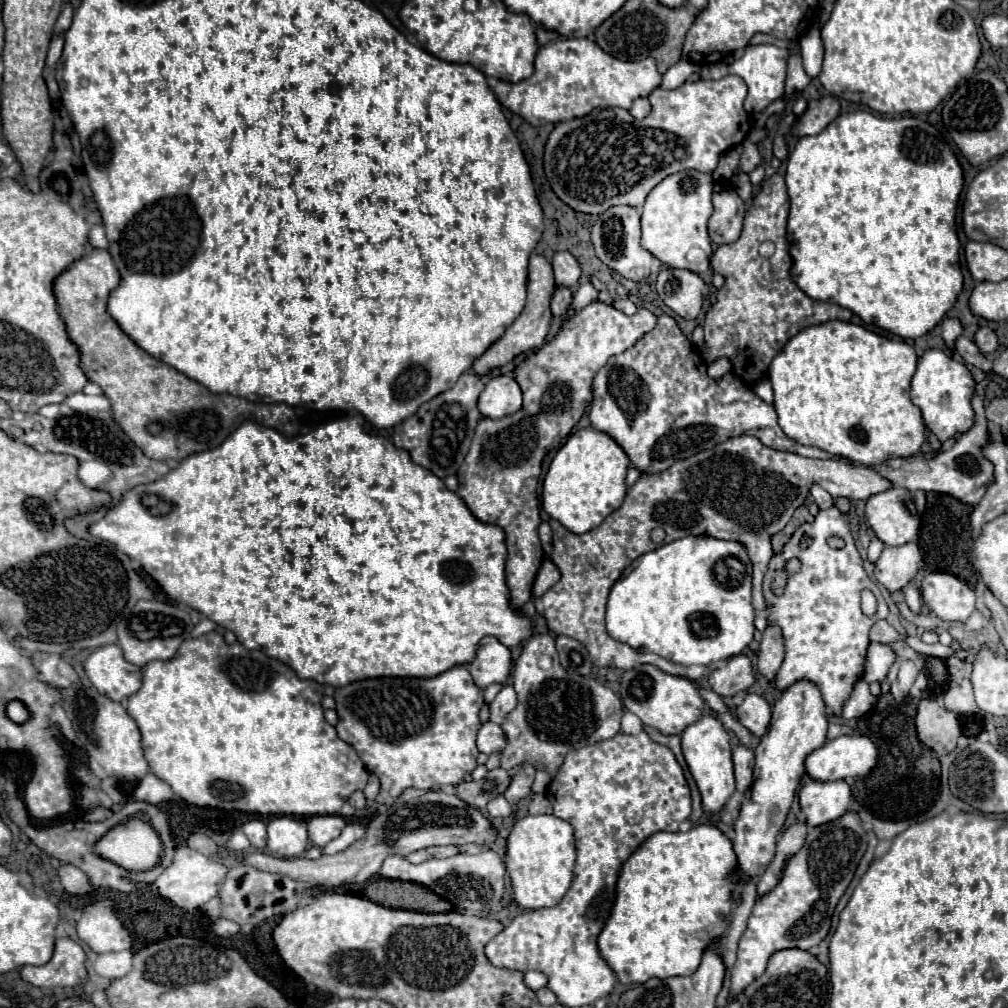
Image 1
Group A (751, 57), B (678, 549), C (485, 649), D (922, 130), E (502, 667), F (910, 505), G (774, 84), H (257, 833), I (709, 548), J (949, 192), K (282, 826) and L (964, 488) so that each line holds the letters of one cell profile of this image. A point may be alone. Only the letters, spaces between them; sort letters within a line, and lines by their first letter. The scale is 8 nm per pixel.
A G
B I
C E
D J
F
H
K
L

